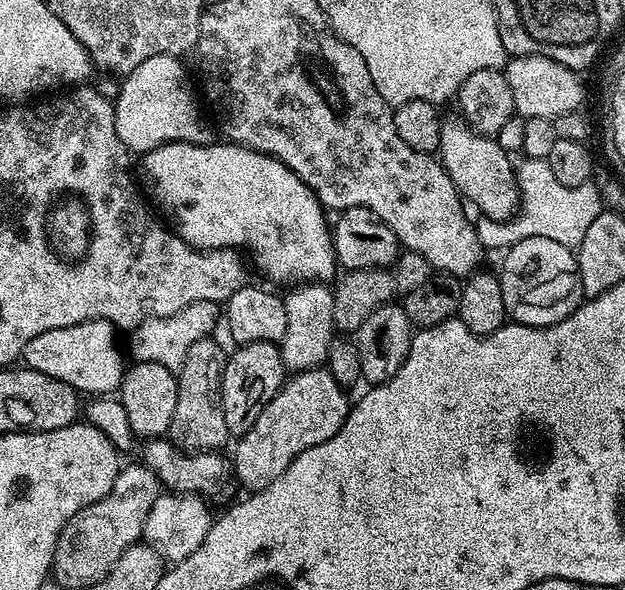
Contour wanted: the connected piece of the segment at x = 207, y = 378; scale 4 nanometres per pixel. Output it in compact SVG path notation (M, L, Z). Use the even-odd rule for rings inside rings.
M209 337L202 341L194 341L194 345L190 345L186 353L186 361L182 361L176 377L178 401L167 433L167 438L182 451L219 452L224 449L220 447L230 443L226 417L222 413L222 373L225 358L226 354L216 340Z

